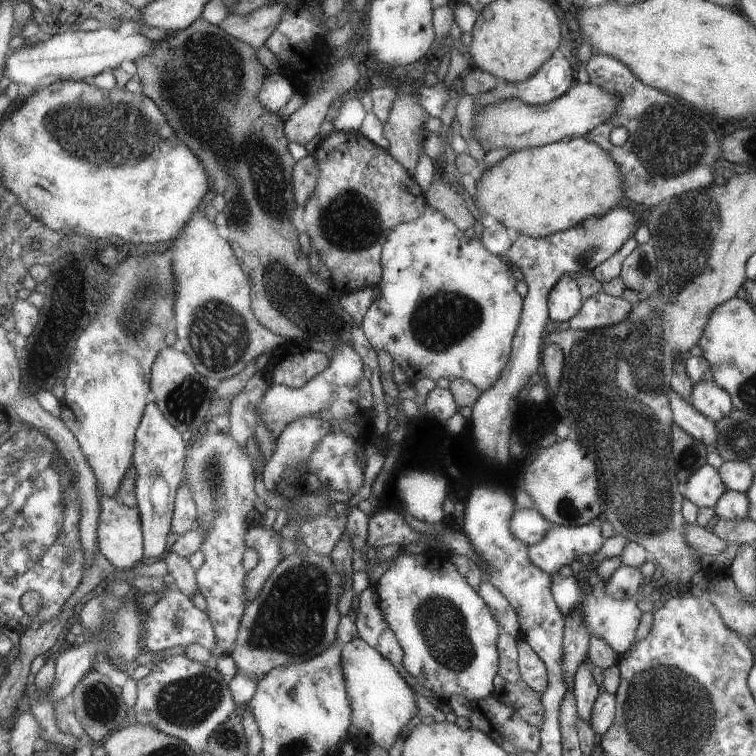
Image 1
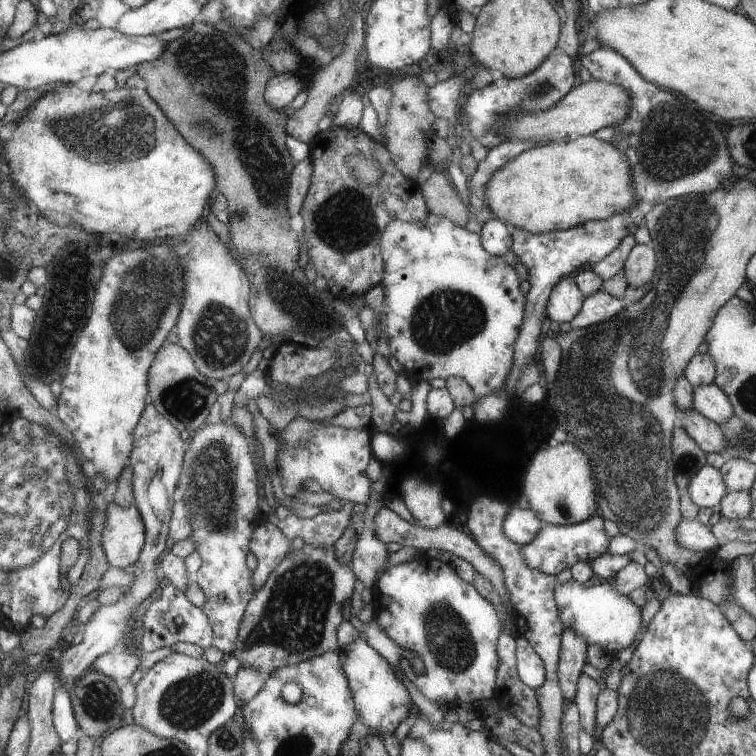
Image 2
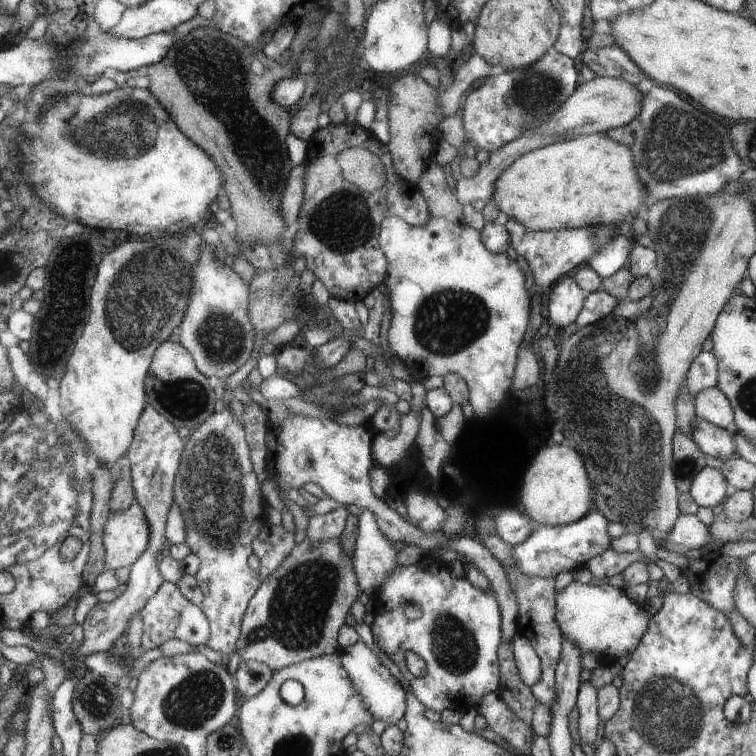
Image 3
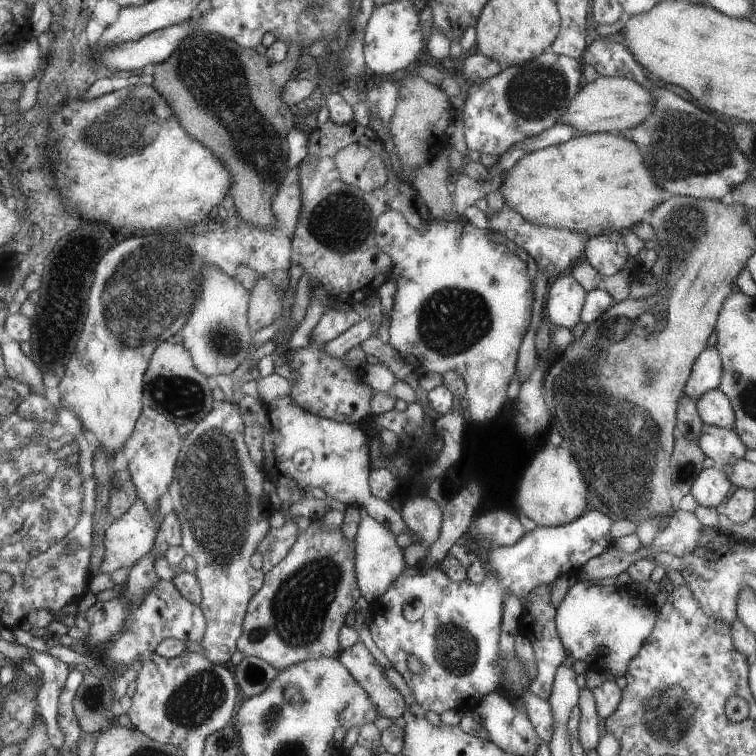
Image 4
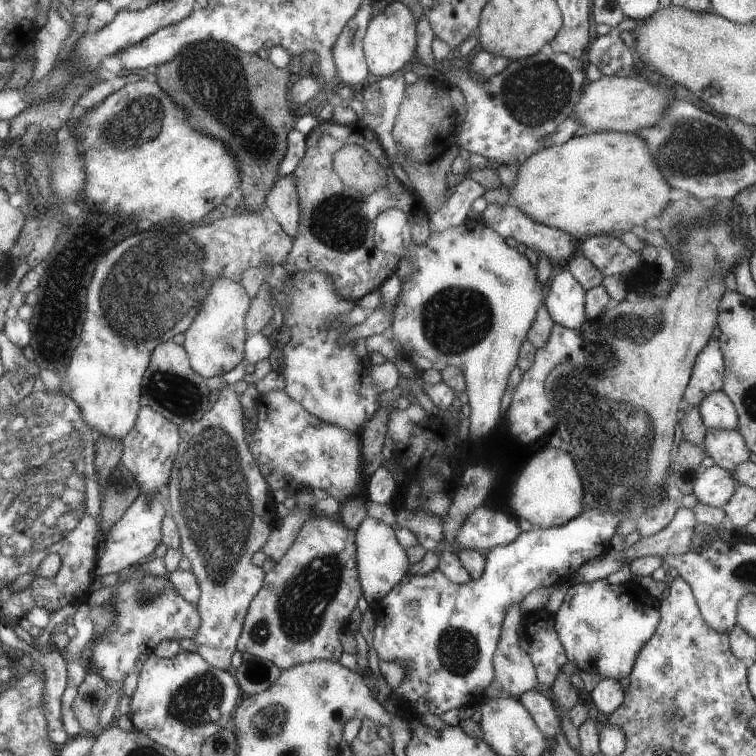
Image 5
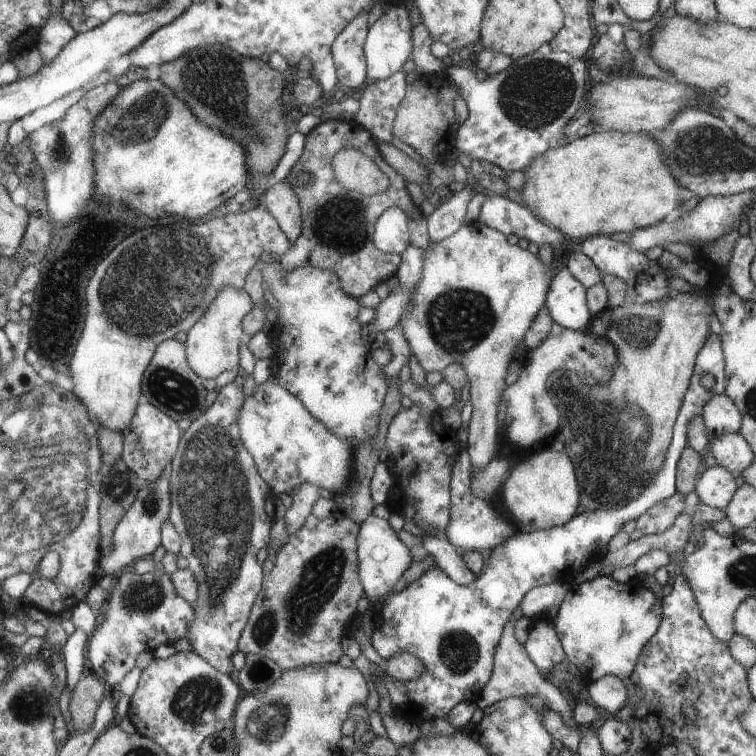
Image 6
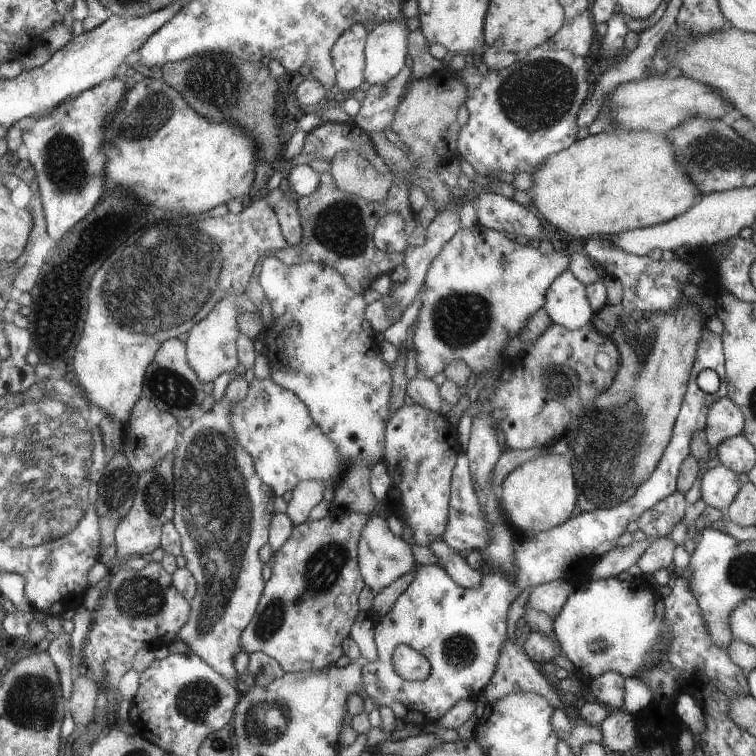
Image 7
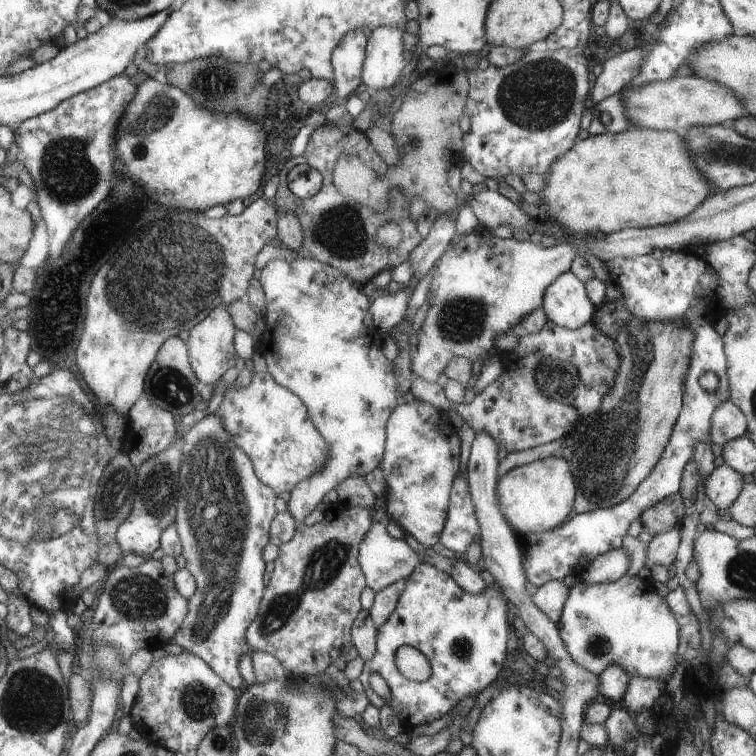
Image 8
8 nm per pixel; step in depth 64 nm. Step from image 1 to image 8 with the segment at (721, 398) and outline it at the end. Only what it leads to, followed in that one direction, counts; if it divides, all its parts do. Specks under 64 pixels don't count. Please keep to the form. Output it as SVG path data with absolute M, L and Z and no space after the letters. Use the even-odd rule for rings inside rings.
M723 401L711 416L711 428L709 442L722 446L734 438L746 434L747 418L733 404L733 402Z

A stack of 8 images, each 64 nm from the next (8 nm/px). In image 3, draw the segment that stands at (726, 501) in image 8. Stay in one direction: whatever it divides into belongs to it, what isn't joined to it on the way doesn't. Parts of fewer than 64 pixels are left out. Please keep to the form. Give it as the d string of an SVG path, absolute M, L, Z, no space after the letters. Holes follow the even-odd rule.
M704 467L693 478L688 494L695 504L713 508L729 495L728 482L719 469Z

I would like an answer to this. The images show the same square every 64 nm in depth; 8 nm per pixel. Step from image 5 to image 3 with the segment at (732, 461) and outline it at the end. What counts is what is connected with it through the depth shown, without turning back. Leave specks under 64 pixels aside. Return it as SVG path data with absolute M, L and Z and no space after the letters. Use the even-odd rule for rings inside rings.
M697 419L696 425L693 426L693 434L689 437L705 456L711 456L721 462L735 456L735 442L729 428L721 429L705 420Z

